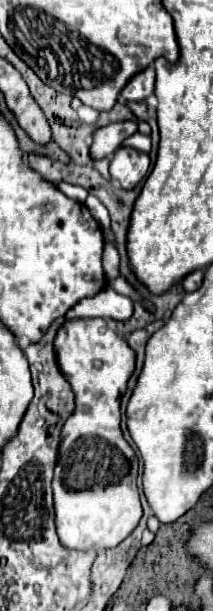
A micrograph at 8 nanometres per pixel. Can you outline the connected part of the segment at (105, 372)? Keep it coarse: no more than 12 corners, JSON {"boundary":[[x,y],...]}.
{"boundary":[[104,319],[54,349],[76,395],[52,479],[68,549],[110,549],[142,517],[120,397],[136,355]]}

